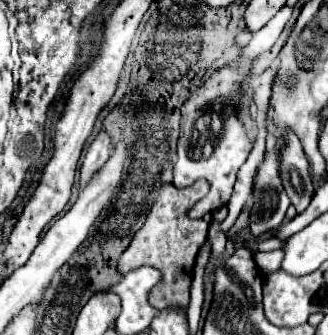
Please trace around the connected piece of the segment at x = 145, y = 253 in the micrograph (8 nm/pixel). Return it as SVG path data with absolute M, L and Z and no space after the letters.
M197 180L189 188L175 188L173 184L163 184L159 190L159 198L155 200L155 204L147 216L147 222L135 234L129 248L119 258L119 270L123 274L137 270L139 266L151 266L163 274L159 286L153 286L151 294L149 294L149 302L155 308L167 308L167 306L187 308L187 304L189 304L193 264L195 264L199 248L207 240L209 224L203 220L191 220L187 216L187 210L197 200L201 200L207 192L209 192L209 184L205 180Z

